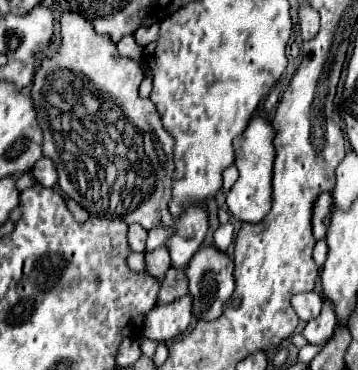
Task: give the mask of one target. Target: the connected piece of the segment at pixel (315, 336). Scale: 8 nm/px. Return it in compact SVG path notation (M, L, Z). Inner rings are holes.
M324 299L322 313L304 327L302 335L304 335L310 343L326 343L326 341L332 337L336 325L338 325L338 317L336 317L336 313L334 313L334 305L332 305L328 299Z

